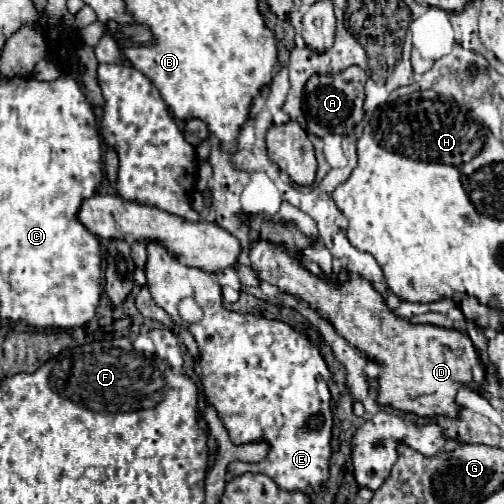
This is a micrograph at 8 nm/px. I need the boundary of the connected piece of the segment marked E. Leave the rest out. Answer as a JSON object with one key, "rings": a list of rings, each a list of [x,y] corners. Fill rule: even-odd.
{"rings":[[[154,240],[148,242],[146,280],[156,306],[166,310],[198,342],[202,358],[194,364],[194,370],[204,384],[206,400],[216,408],[232,444],[266,440],[270,446],[262,462],[230,462],[228,472],[232,476],[260,472],[284,490],[302,490],[314,496],[328,478],[332,436],[330,392],[326,386],[330,372],[320,350],[284,322],[226,310],[216,274],[180,264]],[[186,296],[194,296],[204,310],[204,318],[196,324],[186,324],[178,316],[178,302]],[[310,416],[324,416],[326,420],[320,428],[310,428]]]}

